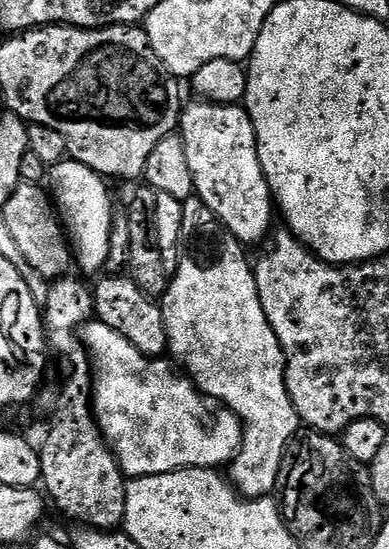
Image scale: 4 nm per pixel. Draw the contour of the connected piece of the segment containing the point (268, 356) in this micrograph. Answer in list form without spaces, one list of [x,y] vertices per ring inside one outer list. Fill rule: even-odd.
[[[197,196],[190,197],[183,202],[179,266],[173,270],[161,304],[170,356],[178,362],[182,372],[194,381],[195,388],[204,398],[212,402],[220,401],[224,410],[234,413],[243,422],[243,442],[239,454],[229,463],[229,481],[240,497],[254,499],[271,497],[274,489],[276,492],[287,447],[295,440],[295,434],[300,432],[301,422],[289,399],[287,365],[283,362],[281,343],[277,335],[273,335],[269,319],[265,319],[265,311],[257,295],[253,265],[243,252],[244,246],[219,222],[217,215],[205,207],[203,200]]]

